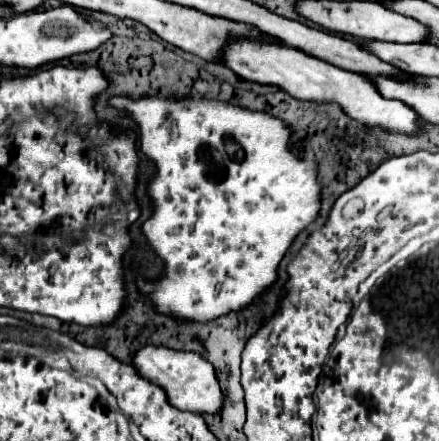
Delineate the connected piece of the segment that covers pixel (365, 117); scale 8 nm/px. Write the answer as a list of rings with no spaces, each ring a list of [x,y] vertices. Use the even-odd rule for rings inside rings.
[[[231,40],[229,46],[225,48],[223,64],[229,66],[237,76],[245,80],[279,86],[293,98],[301,98],[305,102],[339,104],[349,118],[355,118],[357,122],[363,122],[365,126],[371,126],[371,128],[381,126],[391,134],[409,134],[409,136],[419,134],[423,130],[423,120],[405,102],[387,100],[379,94],[375,84],[363,78],[361,74],[331,66],[329,62],[323,62],[311,54],[299,52],[291,46],[267,44],[267,42],[255,42],[255,40]]]

